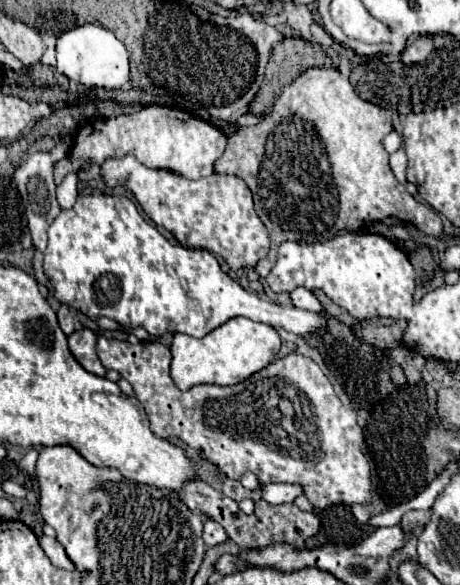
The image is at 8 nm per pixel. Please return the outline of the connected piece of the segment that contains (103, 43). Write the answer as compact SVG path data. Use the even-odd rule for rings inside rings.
M83 25L57 39L57 71L87 87L121 89L129 81L129 53L113 31L101 25Z

